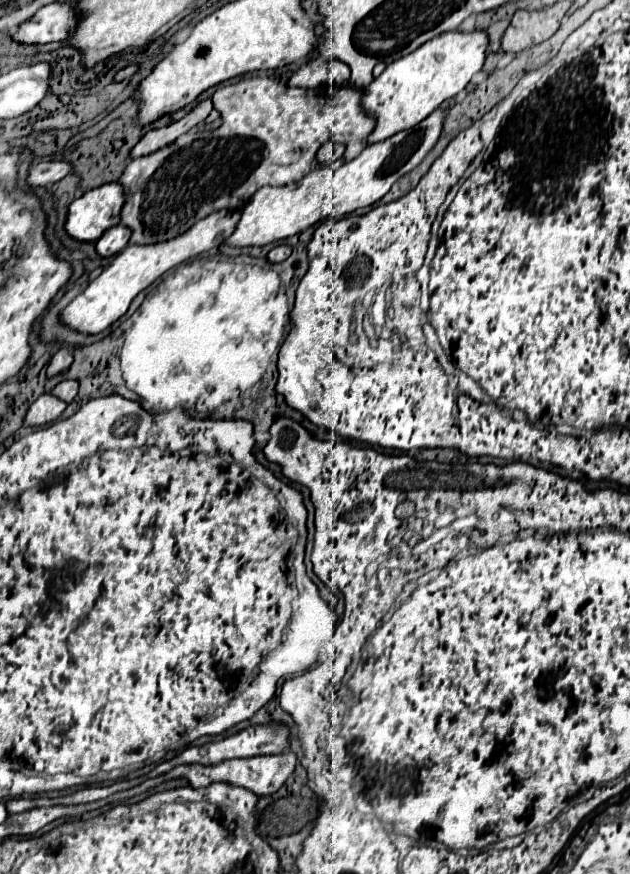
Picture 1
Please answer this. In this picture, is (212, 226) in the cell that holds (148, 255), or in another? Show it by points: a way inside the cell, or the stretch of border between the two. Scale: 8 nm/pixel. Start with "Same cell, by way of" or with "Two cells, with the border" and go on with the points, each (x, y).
Same cell, by way of (181, 244)

